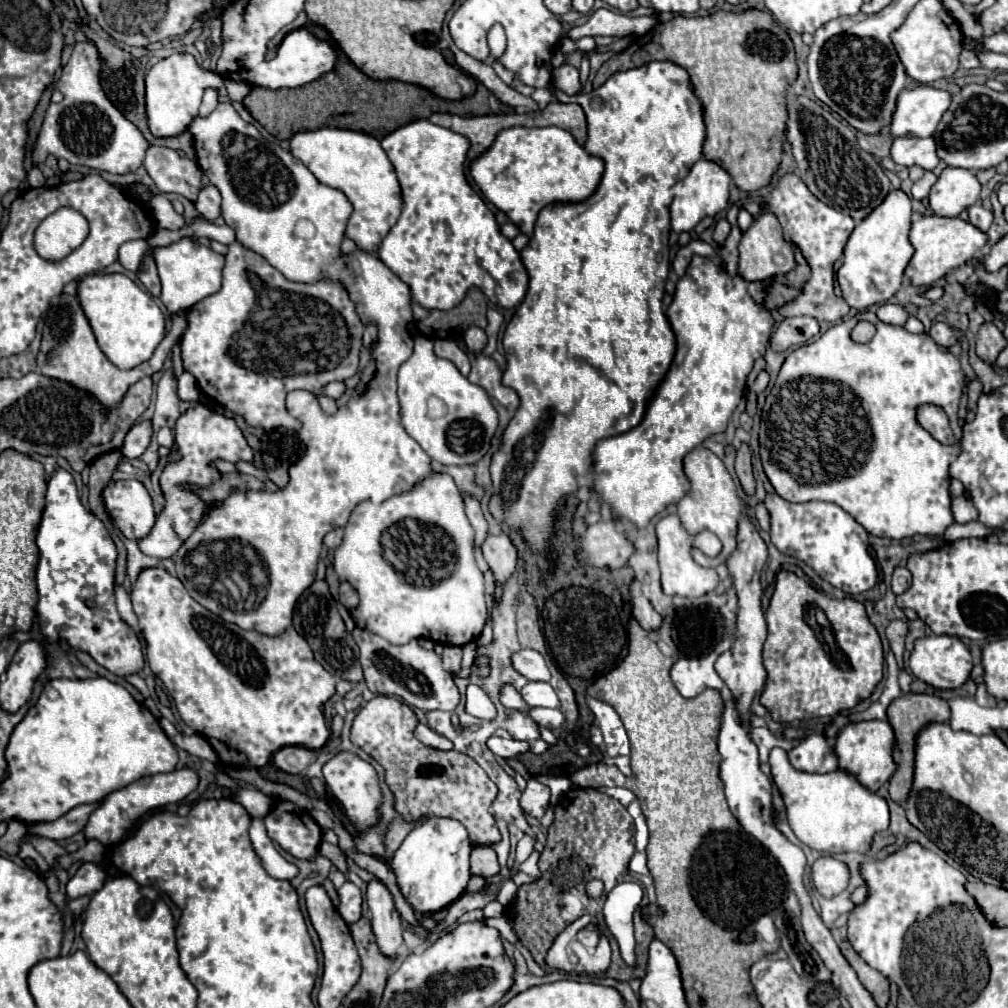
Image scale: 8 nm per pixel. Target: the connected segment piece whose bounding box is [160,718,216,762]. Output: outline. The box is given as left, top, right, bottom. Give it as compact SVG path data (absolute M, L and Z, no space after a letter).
M160 718L160 726L164 728L166 736L172 740L172 744L174 744L176 748L182 748L182 750L186 750L186 752L190 752L190 754L194 754L194 756L198 756L198 758L216 762L216 752L214 752L214 748L210 746L210 742L208 742L204 736L200 736L200 734L184 736L184 734L178 732L178 730L174 728L174 724L168 722L166 718Z

